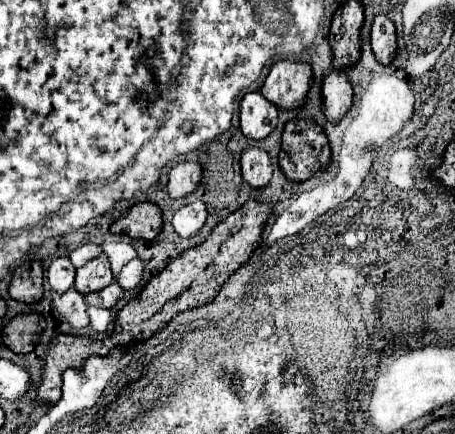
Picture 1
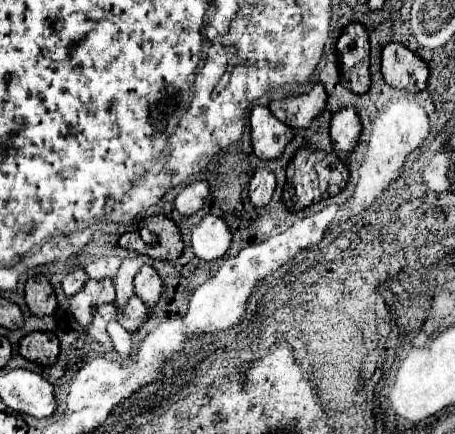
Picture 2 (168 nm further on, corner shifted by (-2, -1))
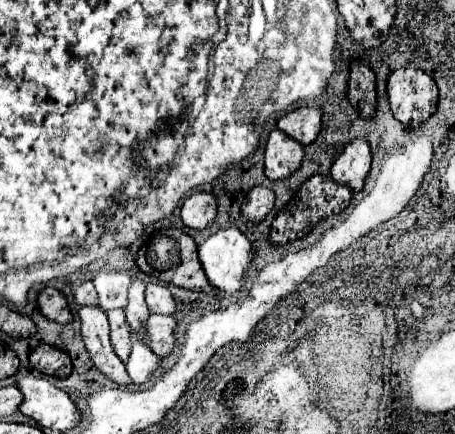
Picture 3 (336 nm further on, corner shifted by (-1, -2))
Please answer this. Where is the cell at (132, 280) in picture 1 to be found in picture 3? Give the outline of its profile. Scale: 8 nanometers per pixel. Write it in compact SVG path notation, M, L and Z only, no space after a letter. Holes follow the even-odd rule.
M160 283L146 285L146 303L152 313L160 313L160 315L172 315L176 309L170 291Z

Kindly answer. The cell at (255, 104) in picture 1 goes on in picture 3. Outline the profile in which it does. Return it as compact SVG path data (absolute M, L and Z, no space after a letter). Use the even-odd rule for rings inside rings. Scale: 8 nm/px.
M274 129L268 135L264 149L264 169L270 179L284 179L300 167L304 147L296 139L286 137L280 129Z

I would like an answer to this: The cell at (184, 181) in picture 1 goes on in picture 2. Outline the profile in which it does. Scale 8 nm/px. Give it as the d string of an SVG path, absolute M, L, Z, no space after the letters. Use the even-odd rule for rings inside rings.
M205 180L195 182L191 186L187 186L175 200L175 208L179 214L183 216L193 216L197 210L203 208L205 200L209 196L209 184Z

